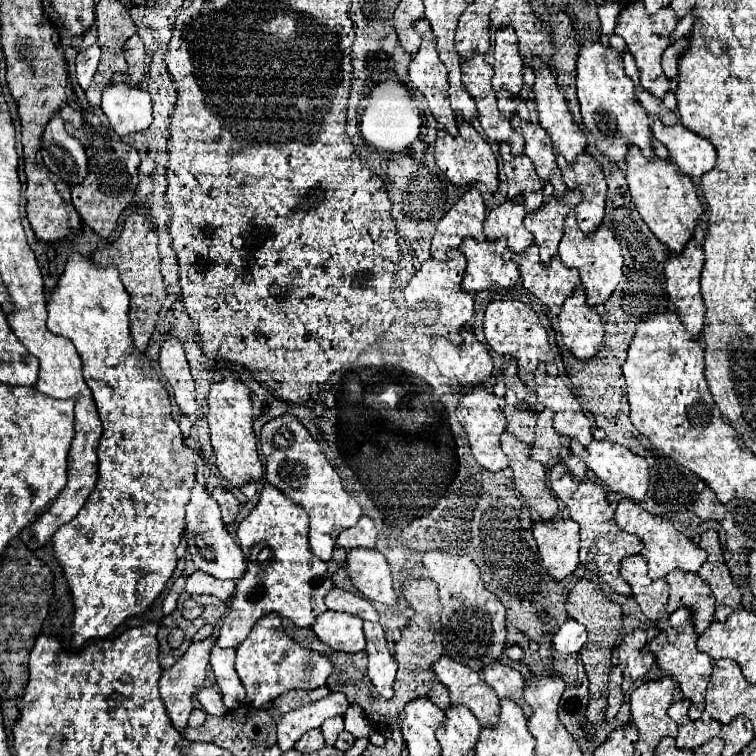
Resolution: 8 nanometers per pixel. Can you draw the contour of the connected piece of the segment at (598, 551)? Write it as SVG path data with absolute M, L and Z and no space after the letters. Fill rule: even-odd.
M564 463L560 465L560 499L570 509L570 517L580 525L580 563L594 571L602 581L606 581L616 593L630 595L630 585L620 577L622 557L636 555L642 551L642 541L632 533L622 531L614 521L614 509L606 499L606 491L600 483L584 483L568 473Z

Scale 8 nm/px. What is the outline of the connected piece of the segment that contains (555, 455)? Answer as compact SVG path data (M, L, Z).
M544 409L536 419L536 441L532 445L530 455L542 465L554 465L570 455L570 451L560 443L560 435L552 427L552 423L554 423L552 409Z

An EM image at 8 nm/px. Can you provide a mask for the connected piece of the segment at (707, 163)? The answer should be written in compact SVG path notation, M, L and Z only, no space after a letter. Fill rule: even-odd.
M654 121L652 133L686 175L702 177L716 165L716 149L710 141L688 131L684 125L668 127L662 121Z

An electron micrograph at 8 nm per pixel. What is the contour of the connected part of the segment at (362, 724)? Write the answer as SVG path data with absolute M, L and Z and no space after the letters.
M350 705L348 711L344 713L344 719L346 719L346 731L352 733L356 739L370 737L370 733L374 731L372 723L368 721L368 717L364 715L364 709L360 705Z

